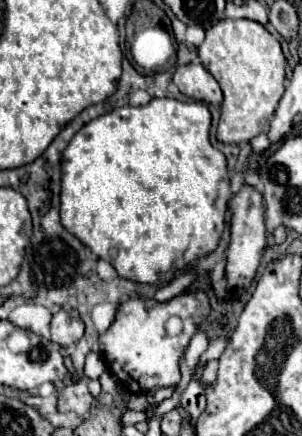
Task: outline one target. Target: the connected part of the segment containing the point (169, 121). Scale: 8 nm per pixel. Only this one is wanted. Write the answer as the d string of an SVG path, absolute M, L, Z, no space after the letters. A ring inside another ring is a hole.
M152 99L144 107L122 107L112 113L100 115L92 119L92 123L84 125L68 143L64 155L62 155L62 179L60 193L60 217L62 225L72 231L86 247L92 249L92 253L104 261L108 261L120 277L162 287L164 283L170 283L174 275L182 269L186 269L192 261L212 253L218 247L218 241L224 233L226 225L226 209L228 209L228 199L232 195L230 191L230 177L226 169L226 157L210 145L210 135L212 116L208 111L208 106L203 102L182 102L176 99Z

